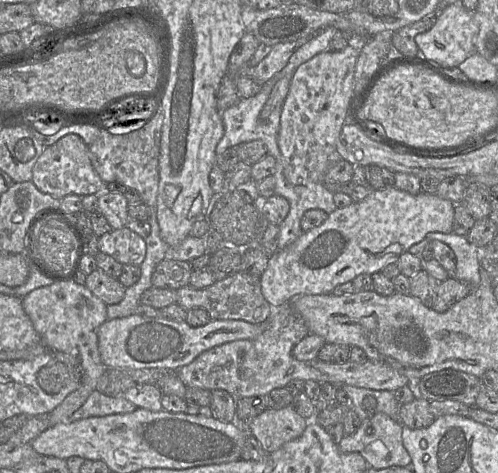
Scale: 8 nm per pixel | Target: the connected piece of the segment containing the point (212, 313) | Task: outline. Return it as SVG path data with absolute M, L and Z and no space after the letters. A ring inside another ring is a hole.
M236 272L204 289L184 286L178 288L176 294L176 304L187 311L203 308L211 320L242 320L260 324L268 321L275 311L261 292L260 277L245 272Z

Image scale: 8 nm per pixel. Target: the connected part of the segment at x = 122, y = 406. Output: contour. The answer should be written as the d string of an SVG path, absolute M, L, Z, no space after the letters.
M95 390L85 403L70 416L70 420L72 422L93 416L131 413L137 408L123 395L110 397Z

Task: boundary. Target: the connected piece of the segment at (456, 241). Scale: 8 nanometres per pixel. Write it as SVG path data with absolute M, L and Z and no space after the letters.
M428 233L423 240L411 246L407 252L421 258L424 248L432 240L439 240L453 250L456 257L455 279L465 281L473 287L480 284L480 248L470 243L466 236L455 233Z

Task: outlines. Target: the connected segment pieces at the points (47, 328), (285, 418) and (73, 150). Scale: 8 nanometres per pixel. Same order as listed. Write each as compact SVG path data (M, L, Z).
M74 279L53 281L51 285L37 288L21 299L41 342L50 351L75 353L81 337L88 332L97 331L108 320L107 305Z
M289 405L281 409L266 409L250 421L246 430L259 441L267 453L271 453L278 450L286 442L300 437L308 422L309 420L299 415L292 405Z
M67 134L54 144L44 147L33 166L31 181L40 191L57 199L70 194L99 195L104 190L104 181L92 166L88 146L77 134Z

